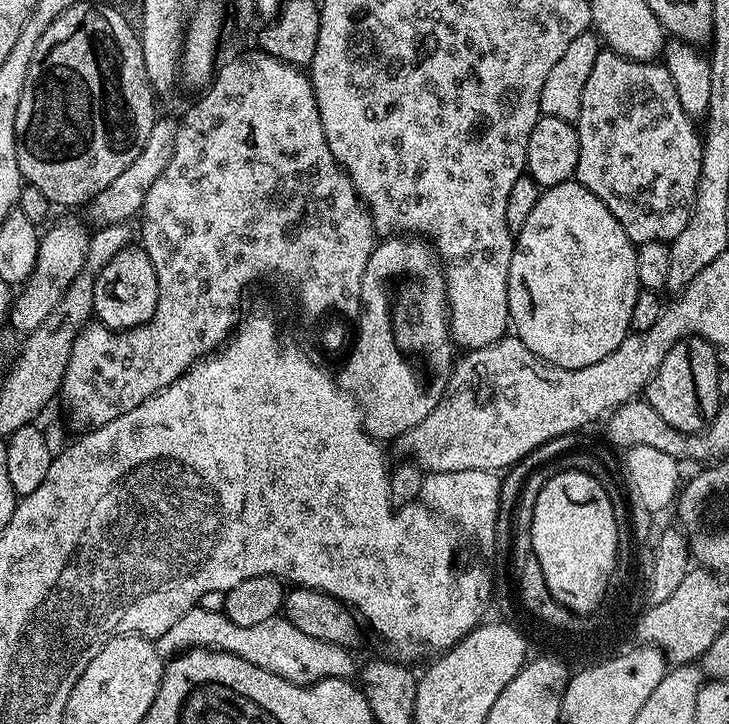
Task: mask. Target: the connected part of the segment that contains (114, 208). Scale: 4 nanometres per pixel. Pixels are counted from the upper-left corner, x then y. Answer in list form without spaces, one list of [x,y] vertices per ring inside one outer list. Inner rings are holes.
[[[157,119],[155,126],[150,130],[150,138],[146,138],[146,146],[142,146],[138,158],[134,158],[134,162],[130,162],[130,166],[126,166],[126,170],[122,170],[122,174],[118,174],[118,178],[114,178],[114,182],[106,186],[106,190],[102,190],[88,201],[86,211],[89,218],[93,220],[93,225],[122,224],[131,221],[131,216],[136,218],[141,215],[150,186],[154,186],[155,179],[158,178],[158,174],[162,174],[162,170],[170,162],[172,152],[176,148],[174,146],[176,126],[175,119]]]

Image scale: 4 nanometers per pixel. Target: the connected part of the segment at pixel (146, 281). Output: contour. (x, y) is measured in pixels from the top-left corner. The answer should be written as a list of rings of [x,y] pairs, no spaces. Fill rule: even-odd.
[[[127,246],[114,254],[94,282],[93,313],[95,319],[107,328],[137,328],[149,320],[158,306],[158,274],[154,270],[154,262],[150,262],[143,247],[134,247]]]

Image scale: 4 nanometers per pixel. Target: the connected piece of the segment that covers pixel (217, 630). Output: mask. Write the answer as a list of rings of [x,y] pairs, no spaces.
[[[197,606],[182,614],[182,618],[178,618],[178,622],[174,622],[170,630],[166,630],[166,634],[155,637],[154,643],[158,654],[166,662],[192,648],[235,652],[238,658],[246,658],[246,662],[262,670],[270,670],[270,674],[278,674],[291,684],[305,686],[314,685],[326,678],[347,680],[358,668],[358,664],[352,661],[352,656],[348,653],[351,651],[345,645],[312,638],[280,614],[266,618],[266,622],[258,622],[254,626],[238,626],[230,622],[230,618],[223,612],[211,612]]]

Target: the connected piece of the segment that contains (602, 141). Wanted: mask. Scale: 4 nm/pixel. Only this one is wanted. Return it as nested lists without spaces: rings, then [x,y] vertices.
[[[611,50],[600,51],[598,58],[594,58],[594,67],[590,69],[590,78],[586,81],[586,87],[582,89],[582,110],[578,110],[578,118],[574,123],[580,143],[580,157],[575,179],[582,186],[586,186],[586,190],[590,190],[590,194],[594,194],[600,199],[606,206],[606,210],[610,210],[610,214],[614,214],[614,218],[618,218],[622,230],[626,230],[632,243],[639,246],[646,242],[658,242],[659,240],[671,242],[674,238],[678,238],[678,234],[682,234],[682,230],[686,230],[688,219],[692,213],[692,203],[696,197],[696,187],[702,170],[704,142],[697,121],[688,116],[686,110],[682,110],[682,102],[678,102],[678,90],[674,90],[674,78],[670,78],[668,67],[663,62],[631,60],[625,56],[619,56],[617,52]]]

